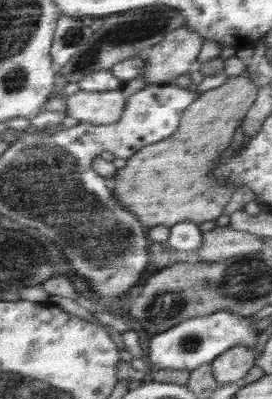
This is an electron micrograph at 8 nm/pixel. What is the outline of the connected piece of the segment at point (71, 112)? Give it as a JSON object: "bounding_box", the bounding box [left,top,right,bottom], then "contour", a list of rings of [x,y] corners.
{"bounding_box":[64,89,126,125],"contour":[[[120,89],[106,92],[86,92],[69,96],[64,95],[66,102],[66,116],[79,122],[95,125],[110,125],[118,122],[124,113],[126,97]]]}

